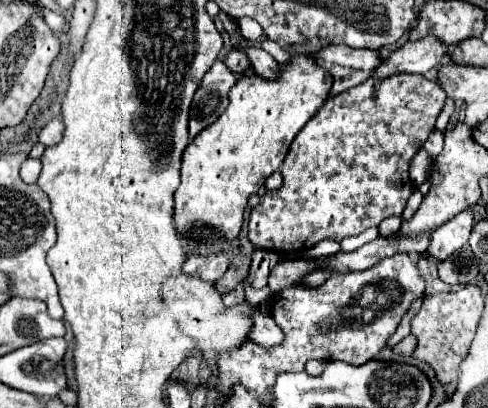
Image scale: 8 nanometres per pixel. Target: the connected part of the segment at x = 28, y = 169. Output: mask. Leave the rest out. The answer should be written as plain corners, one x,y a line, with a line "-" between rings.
26,159
26,163
22,163
20,177
26,183
36,183
38,175
40,175
40,169
42,169
42,161
40,159

